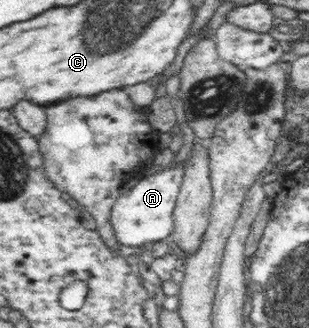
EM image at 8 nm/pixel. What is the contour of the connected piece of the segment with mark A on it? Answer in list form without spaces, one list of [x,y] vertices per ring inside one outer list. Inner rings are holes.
[[[186,160],[167,165],[158,172],[140,178],[136,184],[130,184],[115,201],[108,220],[115,239],[122,245],[141,247],[146,243],[164,240],[172,233],[173,213],[183,182],[183,165]]]

